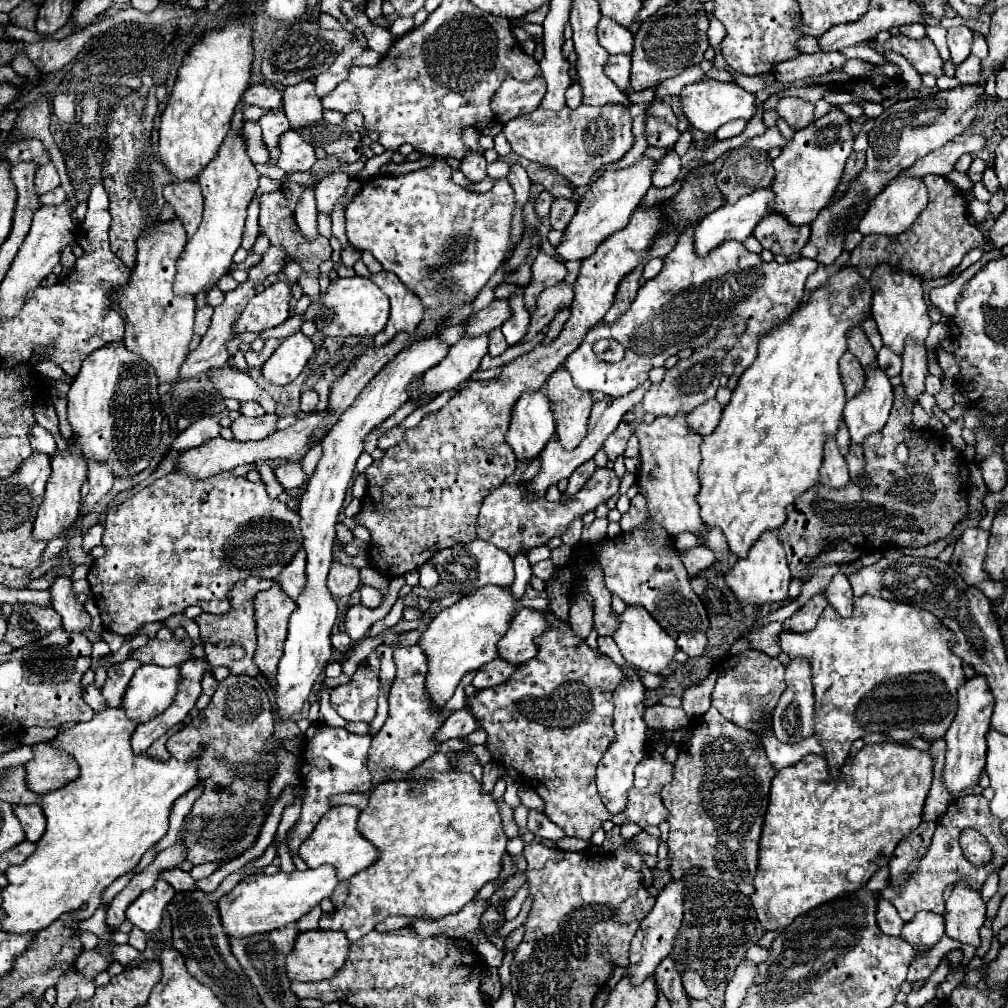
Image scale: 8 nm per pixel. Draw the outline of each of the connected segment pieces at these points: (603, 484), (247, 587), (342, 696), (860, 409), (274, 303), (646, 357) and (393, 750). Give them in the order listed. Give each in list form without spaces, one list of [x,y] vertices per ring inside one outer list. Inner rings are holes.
[[[596,468],[594,476],[582,486],[582,490],[578,494],[568,496],[564,502],[562,500],[550,502],[546,498],[530,498],[524,482],[514,482],[514,484],[502,482],[494,490],[490,490],[490,494],[484,498],[484,504],[478,514],[478,522],[476,522],[478,536],[486,538],[494,546],[506,550],[510,558],[516,558],[518,552],[526,554],[530,548],[542,546],[548,540],[552,540],[556,536],[560,538],[562,534],[566,534],[566,530],[570,528],[574,518],[582,518],[584,514],[594,510],[598,504],[612,498],[618,492],[618,484],[620,484],[620,480],[616,478],[614,470]]]
[[[246,578],[246,582],[238,582],[234,590],[230,590],[230,600],[234,606],[230,608],[228,614],[214,616],[202,612],[196,622],[200,626],[200,634],[206,634],[206,638],[214,638],[210,646],[206,646],[206,660],[210,662],[212,668],[216,666],[228,666],[232,674],[248,674],[248,676],[258,676],[260,670],[254,664],[254,652],[256,652],[256,618],[254,618],[254,596],[260,590],[268,590],[272,586],[270,580],[262,578]]]
[[[360,666],[350,684],[332,690],[330,704],[348,722],[370,722],[376,716],[378,686],[378,676],[368,666]]]
[[[874,366],[874,370],[866,370],[866,390],[846,402],[844,422],[850,430],[852,444],[862,444],[870,434],[876,434],[884,428],[892,398],[890,398],[890,382],[886,374]]]
[[[290,260],[282,272],[286,274],[284,282],[268,286],[262,294],[256,294],[248,302],[236,322],[236,334],[262,332],[282,324],[290,316],[288,304],[292,298],[292,286],[298,284],[298,278],[302,276],[302,266],[300,262]]]
[[[682,232],[676,246],[670,250],[670,254],[664,258],[664,268],[662,272],[648,280],[644,286],[640,286],[636,300],[632,302],[632,308],[620,316],[620,322],[612,324],[612,326],[604,326],[598,324],[594,326],[586,338],[582,340],[582,344],[578,346],[576,352],[572,352],[566,360],[564,366],[570,370],[574,384],[580,390],[600,390],[608,396],[626,396],[630,394],[636,386],[644,384],[648,380],[648,372],[656,366],[664,366],[668,356],[678,354],[678,350],[682,348],[704,348],[710,346],[720,330],[720,324],[734,316],[734,318],[744,318],[746,320],[746,330],[740,336],[740,340],[736,342],[736,346],[732,348],[724,348],[726,356],[722,360],[722,374],[724,376],[742,376],[742,372],[754,362],[756,358],[756,346],[758,346],[758,338],[762,334],[766,334],[768,330],[772,330],[778,322],[782,322],[784,318],[790,316],[790,312],[796,308],[796,304],[802,300],[804,296],[804,284],[806,278],[816,272],[818,262],[808,260],[808,258],[800,258],[796,262],[786,262],[786,264],[778,264],[778,262],[764,262],[760,258],[760,254],[752,254],[744,248],[742,242],[736,240],[726,240],[720,246],[716,246],[712,252],[708,252],[706,256],[698,256],[694,250],[694,236],[692,232]],[[600,338],[614,338],[618,340],[624,348],[626,348],[626,356],[616,362],[616,364],[608,364],[604,360],[598,360],[594,354],[594,342]],[[732,358],[740,358],[738,366],[732,366]]]
[[[384,628],[382,634],[384,644],[394,650],[394,664],[396,664],[396,678],[390,688],[390,714],[382,730],[374,736],[374,746],[370,748],[370,762],[382,770],[382,766],[394,766],[394,770],[414,770],[424,760],[438,752],[436,732],[442,728],[446,714],[444,708],[434,706],[434,702],[426,694],[426,672],[428,672],[428,658],[418,644],[414,646],[400,646],[398,634],[392,628]]]

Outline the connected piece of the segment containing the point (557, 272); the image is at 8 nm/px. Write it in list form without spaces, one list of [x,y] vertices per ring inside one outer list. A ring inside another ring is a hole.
[[[540,252],[532,264],[532,282],[524,288],[524,304],[528,308],[528,312],[532,314],[536,308],[536,298],[538,294],[548,288],[554,286],[554,282],[560,282],[565,279],[567,274],[566,268],[562,262],[552,260],[550,256],[546,256],[544,252]]]

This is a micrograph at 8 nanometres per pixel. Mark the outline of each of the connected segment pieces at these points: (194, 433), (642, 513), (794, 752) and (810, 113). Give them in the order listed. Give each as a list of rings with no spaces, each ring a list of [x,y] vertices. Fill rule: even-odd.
[[[208,416],[198,422],[194,422],[190,428],[186,428],[170,446],[170,450],[188,450],[204,444],[210,438],[218,438],[222,432],[218,416]]]
[[[636,494],[632,500],[630,500],[630,510],[626,514],[622,514],[622,520],[620,520],[620,526],[624,532],[630,532],[632,528],[636,526],[642,526],[646,520],[648,520],[648,506],[646,506],[646,498],[642,494]]]
[[[766,734],[766,742],[762,744],[764,746],[764,752],[770,760],[770,764],[776,768],[776,770],[782,770],[786,766],[794,766],[802,756],[814,752],[814,754],[822,755],[822,744],[818,742],[818,738],[808,738],[806,742],[798,744],[798,746],[786,746],[782,742],[778,742],[774,738],[774,734]]]
[[[792,96],[780,98],[776,112],[788,122],[788,126],[794,132],[798,132],[814,122],[814,104],[802,100],[802,98],[792,98]]]

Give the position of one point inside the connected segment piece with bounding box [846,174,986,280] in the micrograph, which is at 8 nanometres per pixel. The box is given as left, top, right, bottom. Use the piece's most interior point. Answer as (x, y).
(935, 244)

